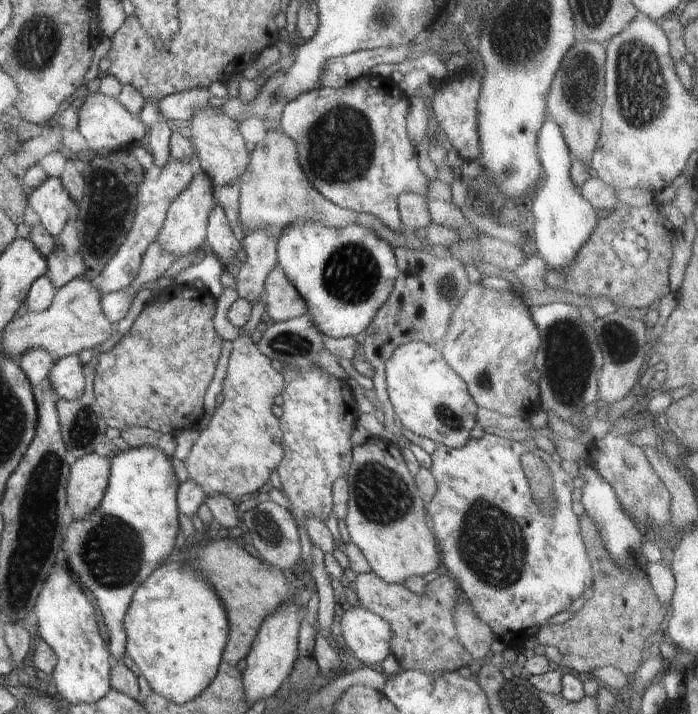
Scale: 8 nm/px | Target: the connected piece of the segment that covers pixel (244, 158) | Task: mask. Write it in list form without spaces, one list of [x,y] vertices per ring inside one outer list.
[[[209,104],[190,119],[190,140],[195,150],[196,166],[213,180],[216,187],[236,182],[248,166],[251,154],[238,126],[238,122]]]

